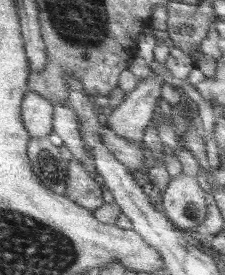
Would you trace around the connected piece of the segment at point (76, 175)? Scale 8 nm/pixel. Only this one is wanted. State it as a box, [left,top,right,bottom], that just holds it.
[64,159,102,212]

